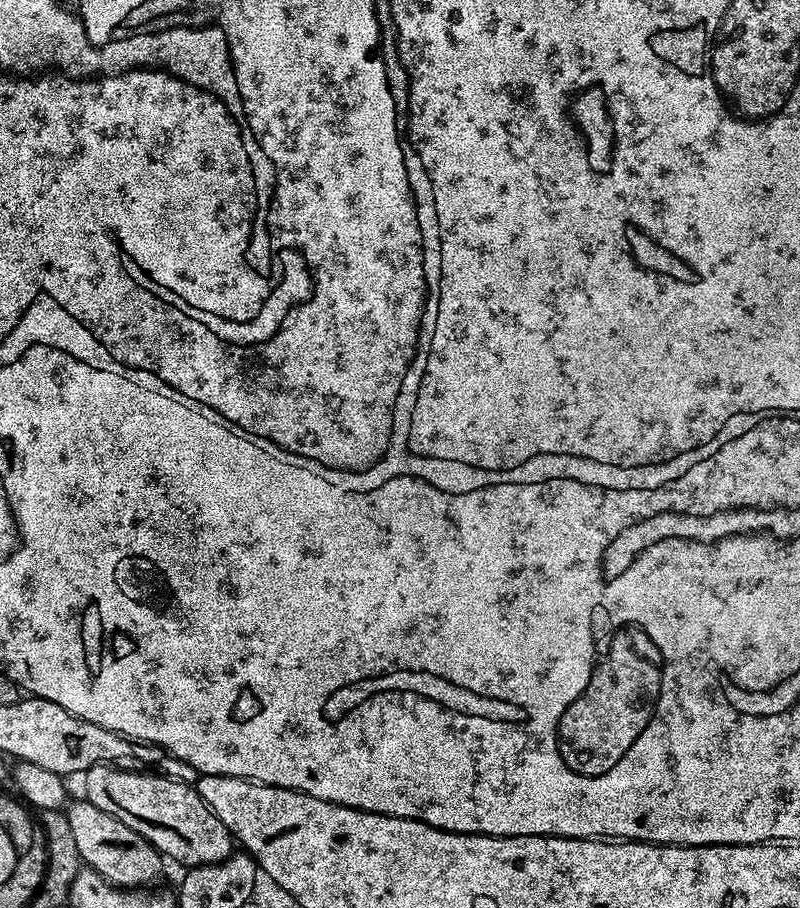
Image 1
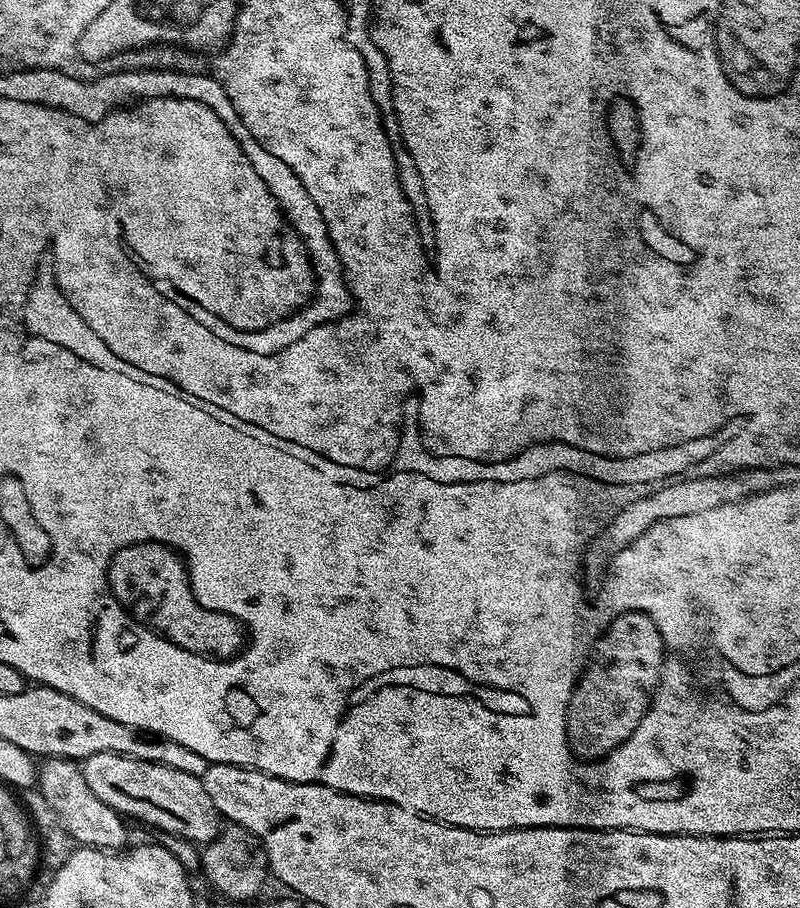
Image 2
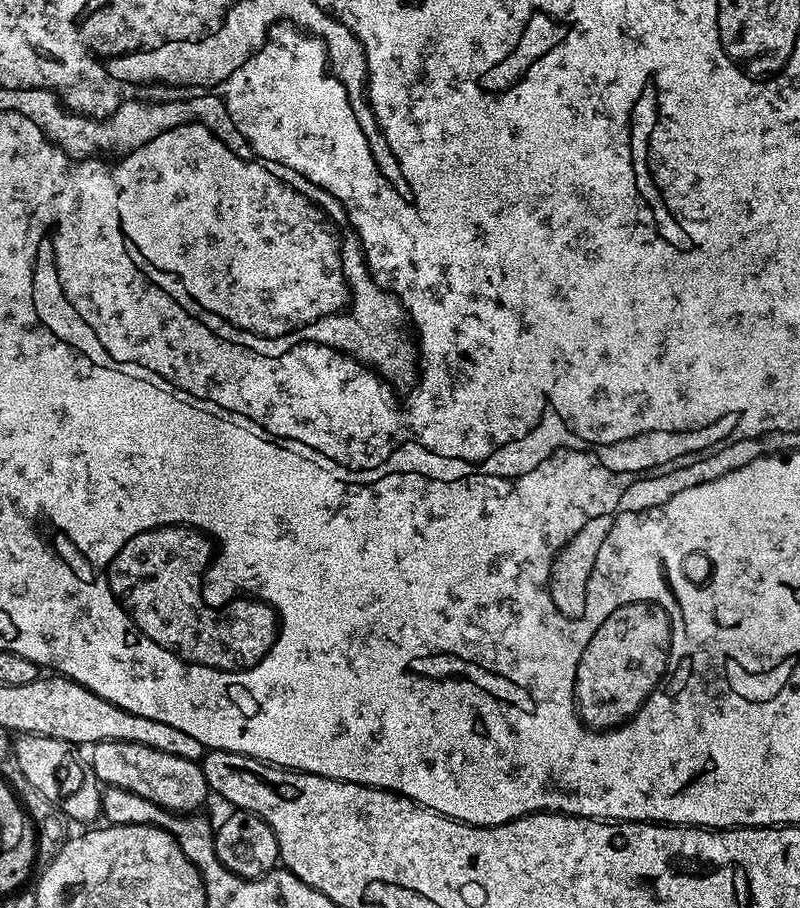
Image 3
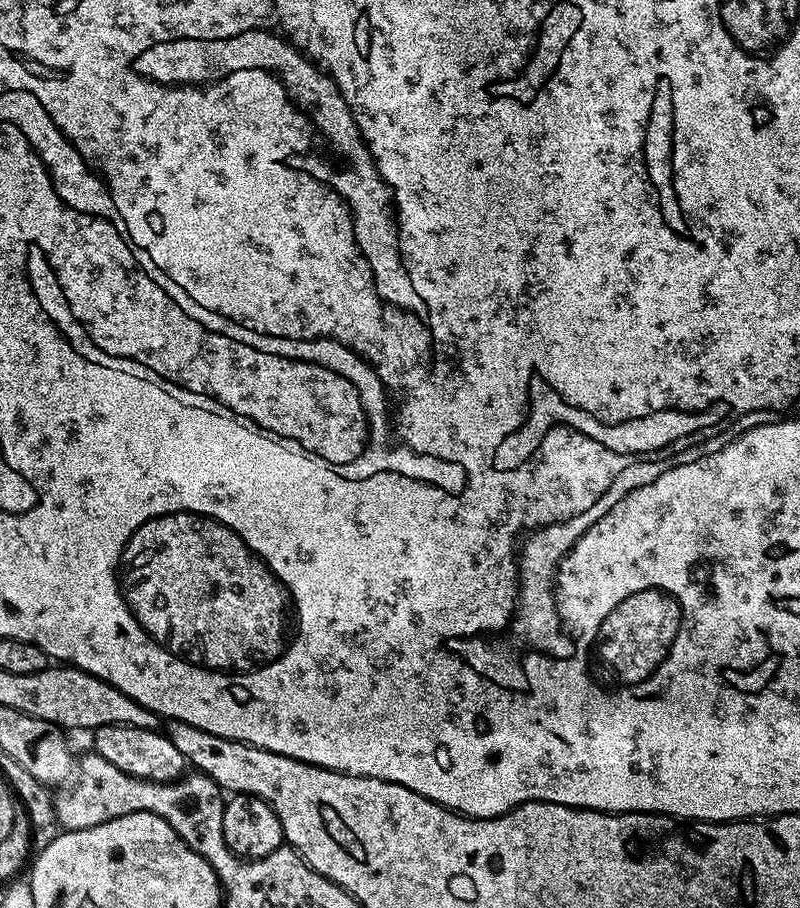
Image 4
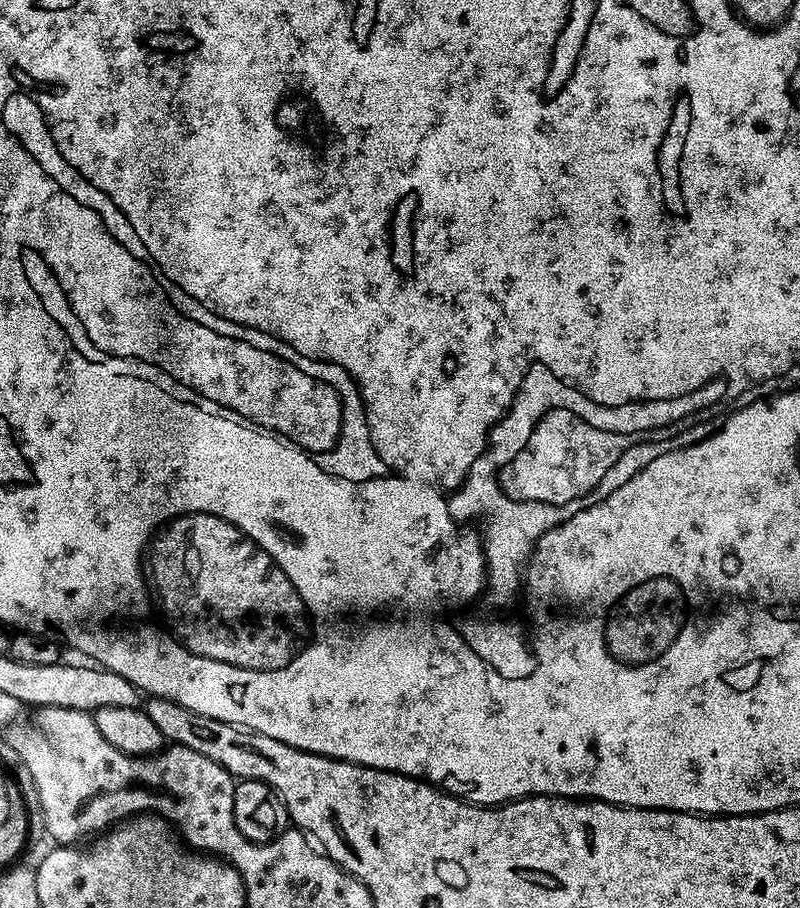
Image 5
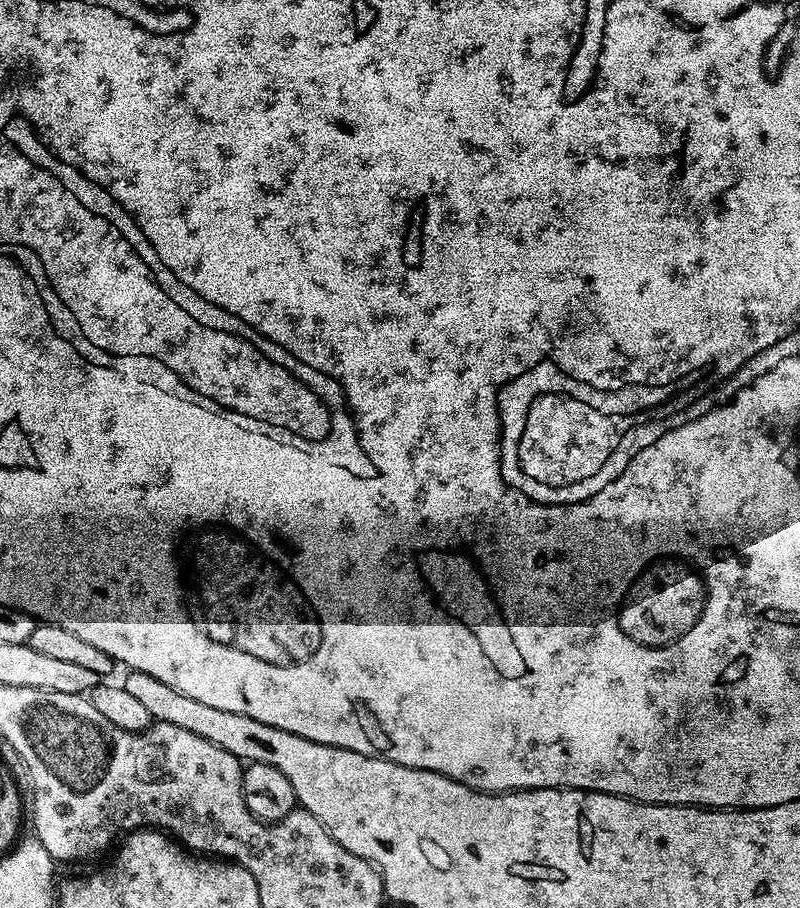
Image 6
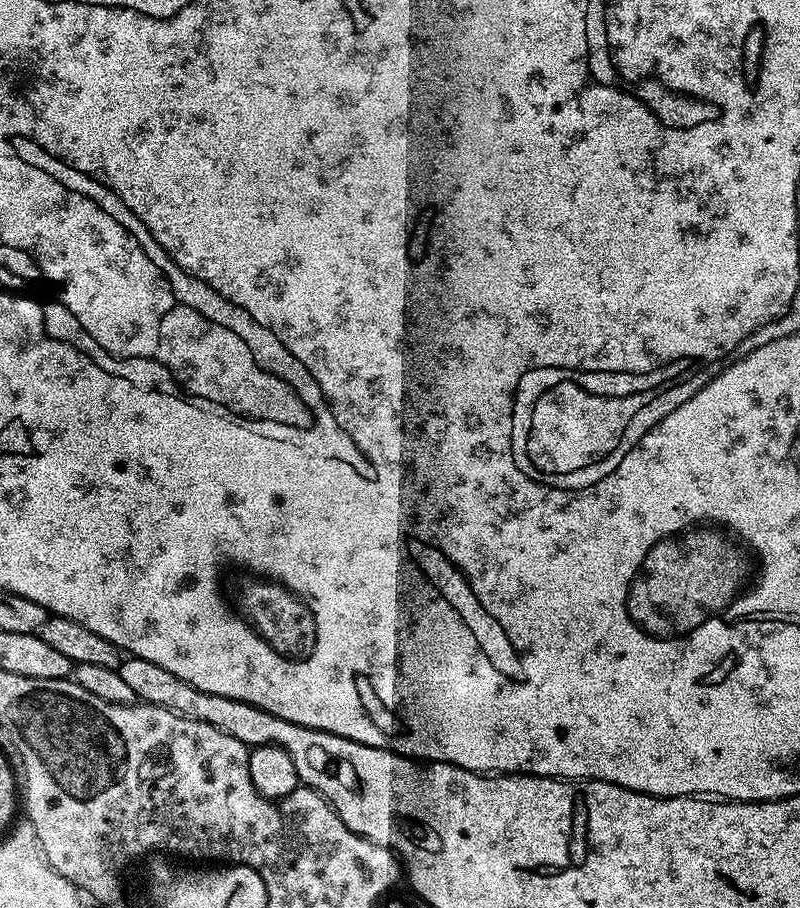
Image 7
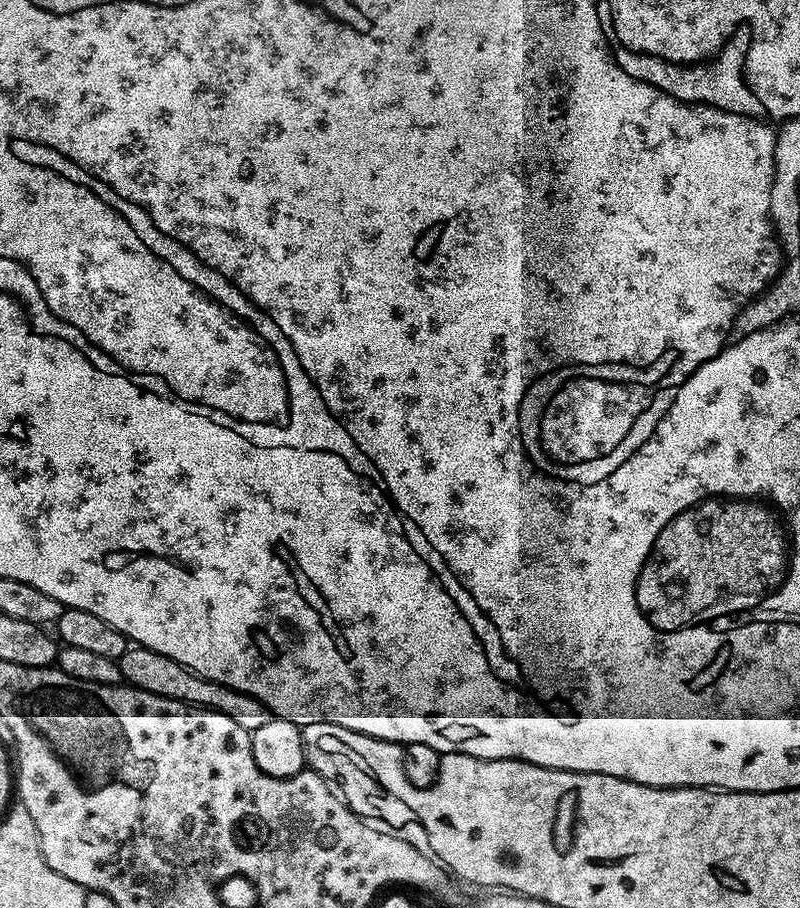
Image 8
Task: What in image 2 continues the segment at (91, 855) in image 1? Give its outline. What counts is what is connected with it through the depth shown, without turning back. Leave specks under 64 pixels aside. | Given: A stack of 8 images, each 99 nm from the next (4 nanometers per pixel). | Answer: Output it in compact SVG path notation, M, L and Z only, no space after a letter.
M60 756L45 759L38 768L38 791L44 795L46 802L50 802L50 806L54 806L62 826L66 826L77 845L120 850L129 843L125 817L106 806L106 802L102 802L92 793L90 786L86 786L83 767L77 761L63 760Z

